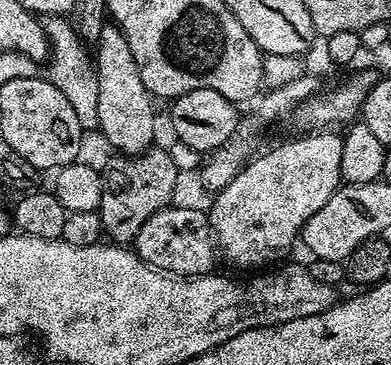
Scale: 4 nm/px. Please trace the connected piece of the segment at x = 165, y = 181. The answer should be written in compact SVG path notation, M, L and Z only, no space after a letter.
M160 145L132 155L113 153L110 156L105 167L103 166L103 197L99 208L101 225L110 240L129 245L139 233L139 229L143 229L143 221L147 221L147 217L159 213L174 202L177 163Z

